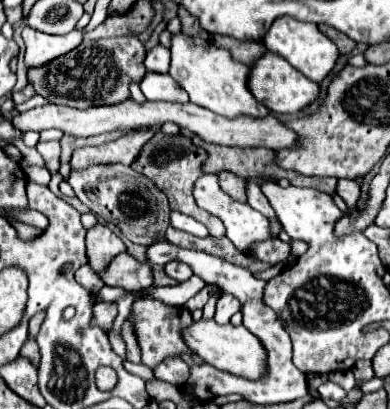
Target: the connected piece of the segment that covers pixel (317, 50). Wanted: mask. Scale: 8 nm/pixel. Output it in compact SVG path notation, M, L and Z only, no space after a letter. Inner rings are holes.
M279 16L279 20L275 20L267 34L263 36L263 44L269 52L275 52L279 56L283 56L295 70L299 70L303 76L307 76L313 82L321 82L335 66L335 60L339 58L337 46L317 30L315 24L309 22L299 22L291 16Z

